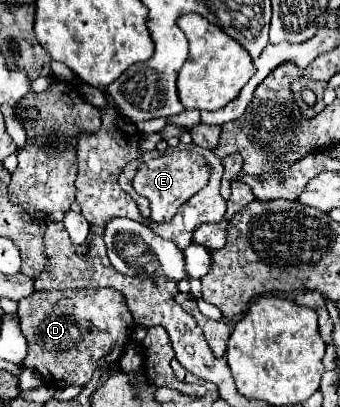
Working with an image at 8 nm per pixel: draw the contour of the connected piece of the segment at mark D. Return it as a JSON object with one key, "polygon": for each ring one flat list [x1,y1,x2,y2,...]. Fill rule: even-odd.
{"polygon":[[114,288,34,292,18,302,18,316,28,340,26,366,40,372,48,384,84,386,98,366,124,356,124,338,128,344,134,328,126,300]]}

